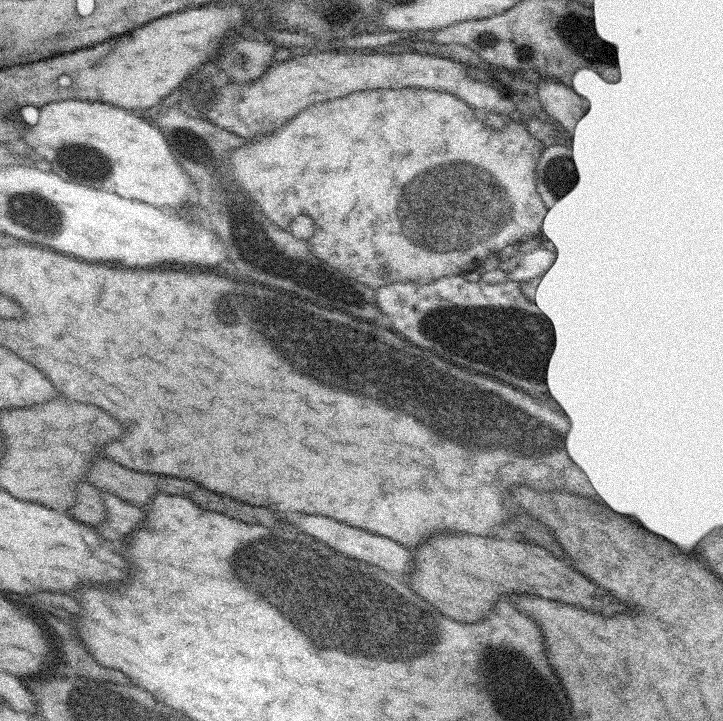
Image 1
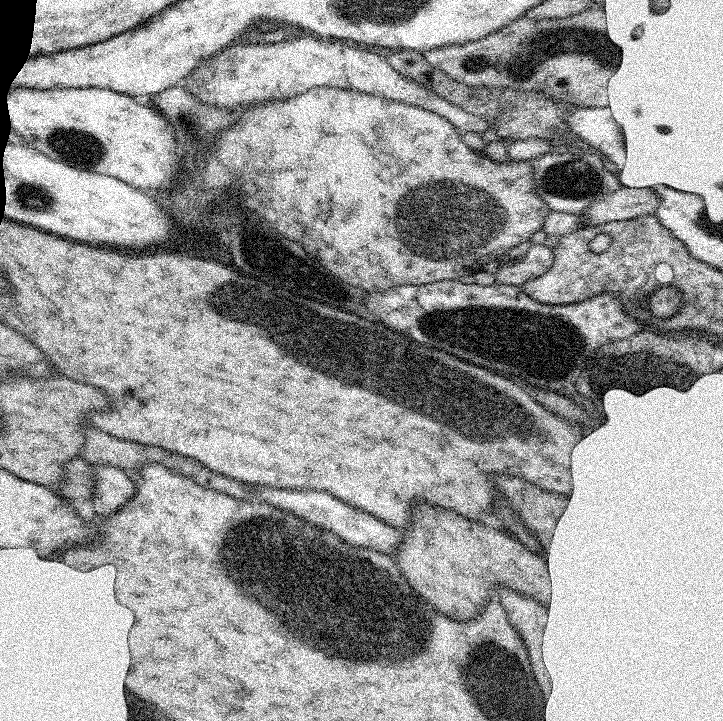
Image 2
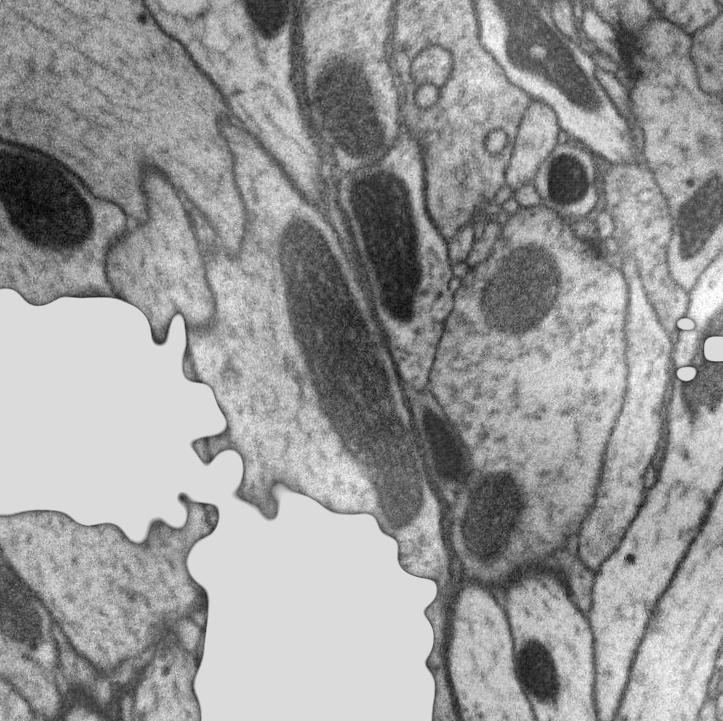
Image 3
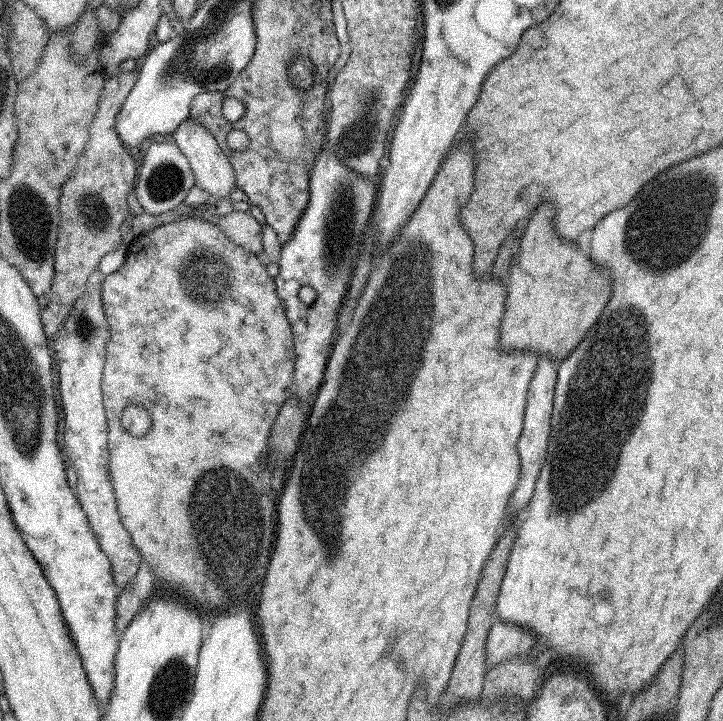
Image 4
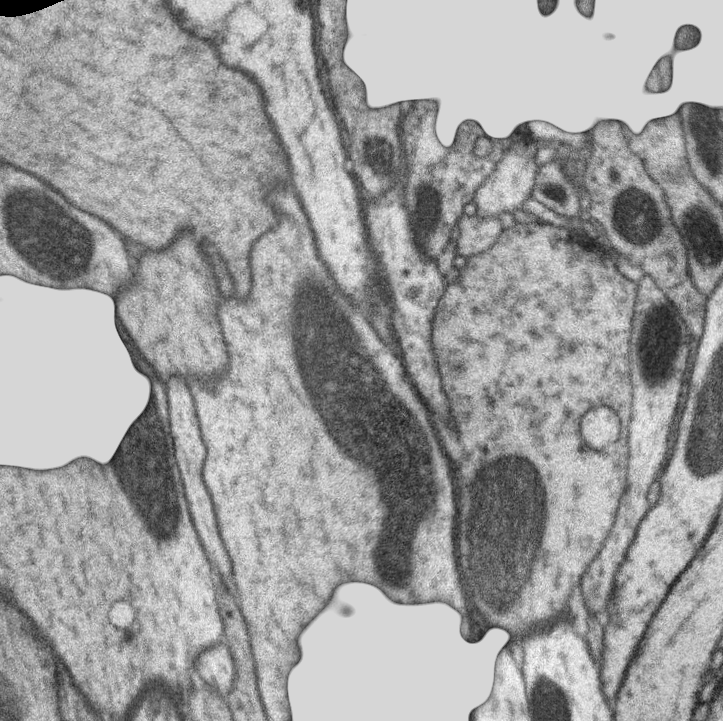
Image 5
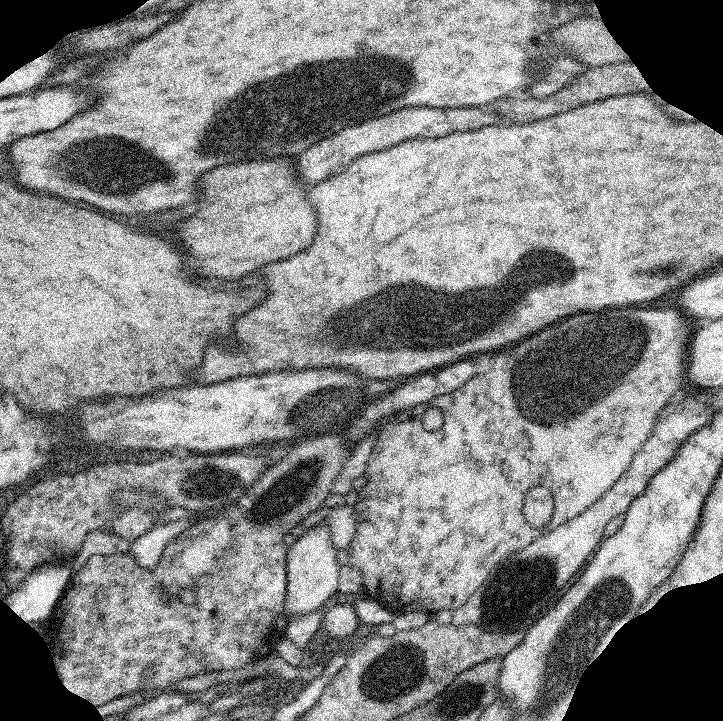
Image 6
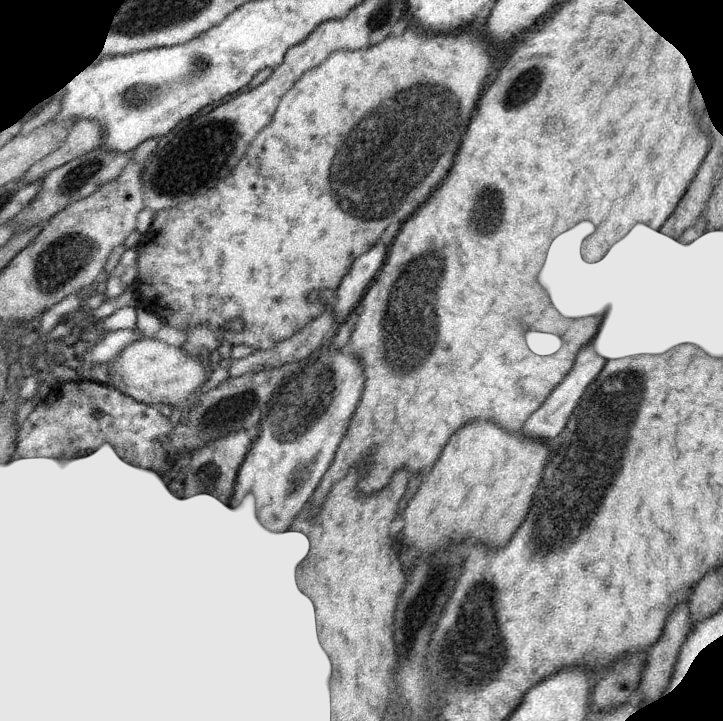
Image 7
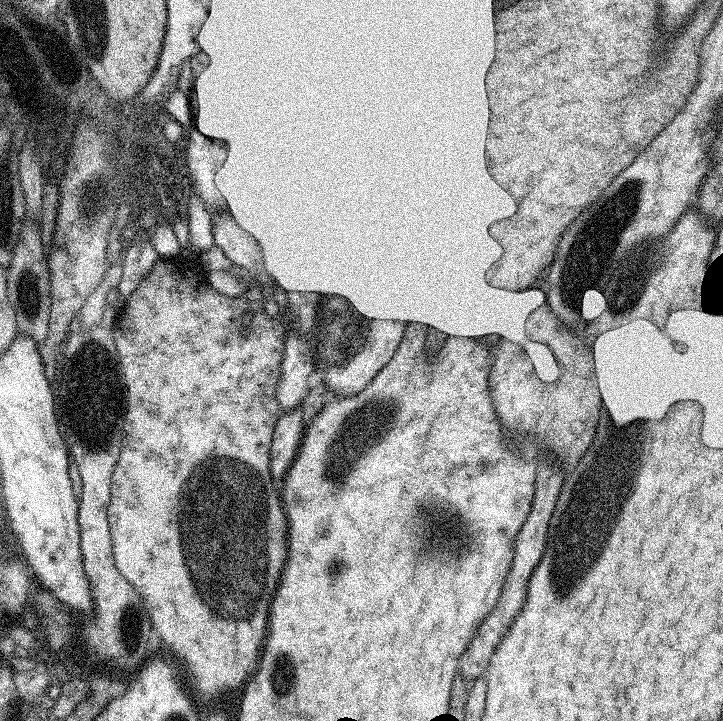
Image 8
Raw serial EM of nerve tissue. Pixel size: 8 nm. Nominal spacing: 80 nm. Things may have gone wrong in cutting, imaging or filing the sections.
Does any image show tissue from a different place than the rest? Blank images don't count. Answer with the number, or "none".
none

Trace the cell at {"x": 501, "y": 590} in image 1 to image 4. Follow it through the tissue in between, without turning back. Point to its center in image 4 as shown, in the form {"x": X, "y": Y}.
{"x": 555, "y": 294}

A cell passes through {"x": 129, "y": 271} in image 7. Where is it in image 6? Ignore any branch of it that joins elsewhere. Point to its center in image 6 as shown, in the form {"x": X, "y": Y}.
{"x": 370, "y": 610}

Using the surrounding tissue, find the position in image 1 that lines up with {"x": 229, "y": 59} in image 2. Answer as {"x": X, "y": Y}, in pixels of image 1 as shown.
{"x": 218, "y": 83}

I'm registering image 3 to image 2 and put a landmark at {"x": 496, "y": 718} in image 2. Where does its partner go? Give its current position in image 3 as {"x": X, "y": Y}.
{"x": 8, "y": 194}

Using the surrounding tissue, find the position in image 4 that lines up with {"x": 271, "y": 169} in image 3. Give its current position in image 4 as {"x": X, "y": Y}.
{"x": 442, "y": 161}

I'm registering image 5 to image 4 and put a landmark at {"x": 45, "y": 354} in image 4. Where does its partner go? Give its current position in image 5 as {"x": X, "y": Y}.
{"x": 698, "y": 357}

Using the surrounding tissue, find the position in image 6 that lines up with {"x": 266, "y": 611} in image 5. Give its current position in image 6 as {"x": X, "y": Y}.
{"x": 511, "y": 150}

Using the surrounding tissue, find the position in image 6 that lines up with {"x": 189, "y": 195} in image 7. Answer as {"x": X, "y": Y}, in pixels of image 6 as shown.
{"x": 492, "y": 571}

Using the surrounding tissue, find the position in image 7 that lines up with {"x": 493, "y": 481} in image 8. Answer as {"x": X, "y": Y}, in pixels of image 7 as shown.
{"x": 528, "y": 370}

